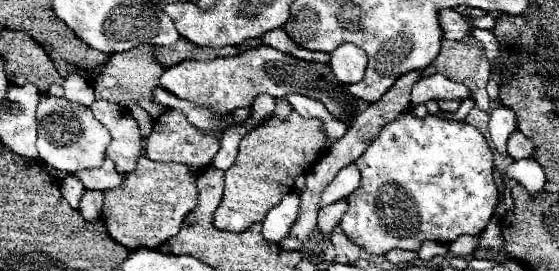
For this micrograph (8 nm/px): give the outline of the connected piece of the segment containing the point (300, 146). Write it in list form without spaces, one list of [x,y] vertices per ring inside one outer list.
[[[296,110],[290,112],[288,120],[280,120],[276,116],[270,116],[266,122],[262,122],[258,128],[254,128],[242,142],[236,156],[236,162],[226,170],[226,182],[224,182],[224,196],[220,206],[214,212],[214,226],[228,232],[244,232],[254,222],[262,222],[270,208],[274,208],[284,194],[294,190],[294,180],[300,174],[308,174],[312,166],[322,158],[322,154],[332,146],[332,140],[328,140],[324,132],[324,124],[318,118],[304,118]]]

